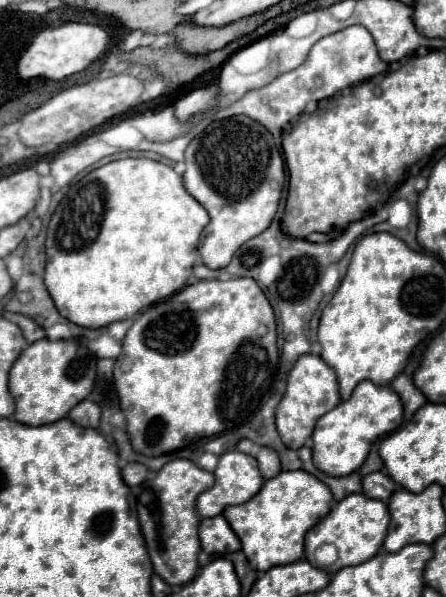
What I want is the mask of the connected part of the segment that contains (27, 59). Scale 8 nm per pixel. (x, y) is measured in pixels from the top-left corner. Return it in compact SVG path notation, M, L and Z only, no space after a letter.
M65 22L57 28L45 28L41 30L31 46L23 52L23 58L19 58L17 72L21 80L31 80L31 78L47 78L47 80L63 80L67 76L73 76L77 72L83 72L99 60L111 46L111 34L105 32L97 24L87 24L87 22Z

